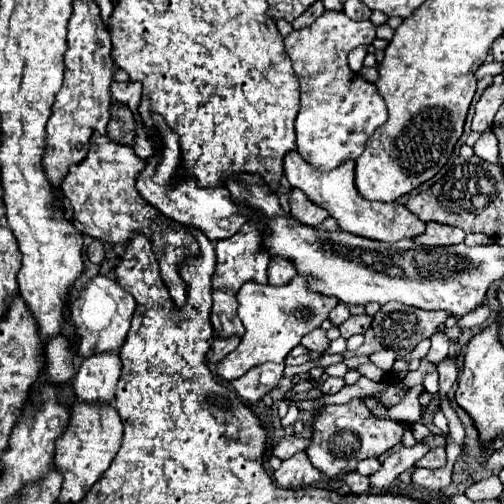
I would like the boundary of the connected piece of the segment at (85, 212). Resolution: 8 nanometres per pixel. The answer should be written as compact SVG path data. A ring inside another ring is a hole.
M93 132L91 150L87 158L69 168L61 182L61 192L67 198L69 208L73 210L77 228L87 236L99 238L103 242L125 244L131 232L143 232L153 242L153 252L159 260L161 278L167 284L175 306L183 306L187 300L187 286L179 276L179 266L191 252L199 252L199 244L181 224L165 220L165 216L161 216L161 212L147 204L143 196L137 192L135 178L143 166L145 160L141 160L133 152L133 148L115 144L99 132Z

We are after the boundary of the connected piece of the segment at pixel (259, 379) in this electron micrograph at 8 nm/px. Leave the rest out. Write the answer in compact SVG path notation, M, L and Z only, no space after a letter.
M267 362L267 364L261 364L257 368L251 368L245 376L233 380L231 386L245 402L255 404L263 394L271 392L279 384L283 370L285 370L283 362L281 364Z

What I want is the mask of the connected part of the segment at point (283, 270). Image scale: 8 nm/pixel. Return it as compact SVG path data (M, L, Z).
M273 256L271 258L271 264L269 264L269 284L273 284L273 286L287 284L295 274L297 274L297 270L293 268L293 264L289 264L289 260L285 260L281 256Z

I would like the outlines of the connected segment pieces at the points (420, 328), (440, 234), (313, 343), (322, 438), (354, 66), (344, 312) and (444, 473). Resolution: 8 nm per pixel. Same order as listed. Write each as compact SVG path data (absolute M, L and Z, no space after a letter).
M389 302L379 308L373 316L371 328L375 330L375 338L387 346L395 348L405 356L413 350L423 338L431 338L437 328L449 318L443 310L417 310L397 302Z
M429 222L425 232L421 236L415 236L413 240L425 246L449 246L449 244L463 242L463 238L465 238L465 232L461 228Z
M317 328L317 330L309 332L307 336L303 336L301 344L303 344L305 348L309 348L311 352L325 352L325 350L329 348L329 340L327 340L323 328Z
M353 398L343 406L323 406L321 414L313 420L313 430L315 434L307 448L307 456L311 464L329 478L353 472L359 458L381 456L391 446L399 444L403 436L403 428L395 420L375 418L359 398Z
M357 46L349 52L349 68L353 72L359 72L363 68L363 58L367 56L367 46Z
M339 302L339 304L335 306L335 310L329 314L329 320L331 320L333 324L341 324L341 322L345 322L349 316L351 316L349 308L347 308L345 304L341 304L341 302Z
M453 466L429 470L429 468L415 468L413 472L413 484L419 484L429 490L443 490L451 484L451 470Z

